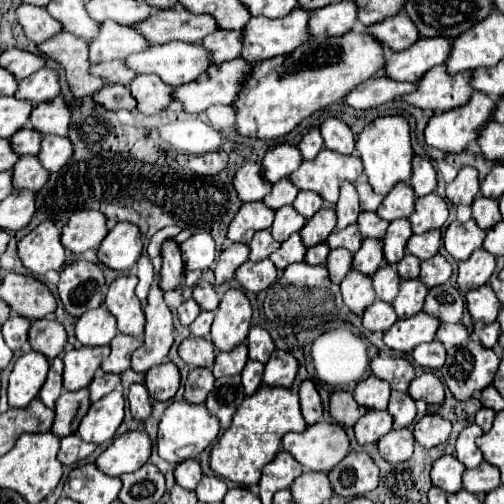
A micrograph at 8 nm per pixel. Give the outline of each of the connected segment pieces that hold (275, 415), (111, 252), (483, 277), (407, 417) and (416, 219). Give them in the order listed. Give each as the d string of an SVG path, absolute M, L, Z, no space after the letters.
M262 385L254 395L246 397L234 413L232 425L212 445L210 467L218 477L230 479L242 487L256 485L262 475L262 467L270 463L280 451L282 435L288 431L304 431L306 423L300 413L298 395L284 387Z
M118 223L102 239L98 261L114 271L128 271L142 255L140 229L132 223Z
M484 249L474 251L470 259L458 263L458 289L468 293L472 289L486 285L494 267L496 267L496 261L488 251Z
M392 391L390 395L390 405L388 405L388 413L394 419L394 429L404 429L410 427L414 423L416 417L416 405L414 399L408 393L400 393L400 391Z
M428 193L416 199L416 211L410 217L412 233L426 233L430 229L440 229L448 219L448 207L442 197Z

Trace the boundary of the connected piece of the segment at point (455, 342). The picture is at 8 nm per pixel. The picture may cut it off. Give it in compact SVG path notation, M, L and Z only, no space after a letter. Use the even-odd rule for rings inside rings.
M442 323L436 333L436 339L444 343L444 347L460 347L468 343L470 335L462 323Z

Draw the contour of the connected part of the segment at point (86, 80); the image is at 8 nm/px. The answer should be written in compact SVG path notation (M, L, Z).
M60 33L52 39L36 45L38 53L46 55L48 59L56 61L64 73L66 81L70 85L70 91L74 97L86 97L96 93L100 87L104 87L104 79L94 77L88 73L88 41L74 37L72 33Z

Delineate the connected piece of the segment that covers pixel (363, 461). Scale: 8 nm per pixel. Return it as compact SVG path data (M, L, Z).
M352 451L328 473L328 479L334 493L342 497L356 497L376 489L380 481L378 475L380 471L368 453Z

